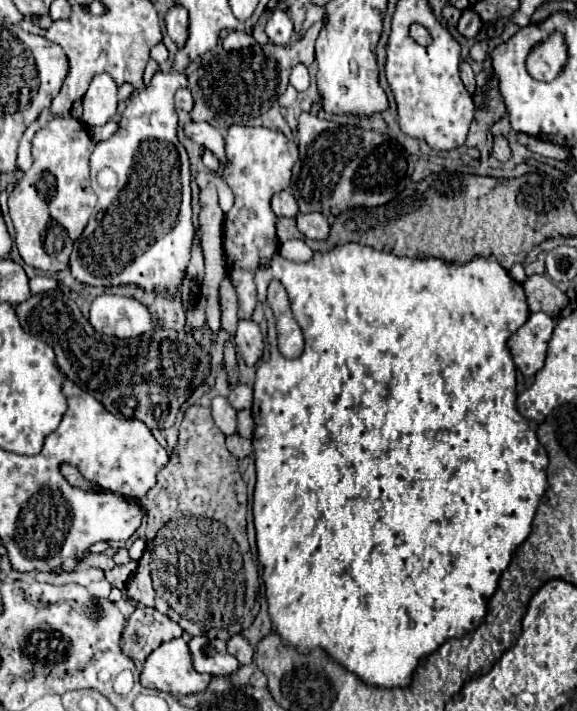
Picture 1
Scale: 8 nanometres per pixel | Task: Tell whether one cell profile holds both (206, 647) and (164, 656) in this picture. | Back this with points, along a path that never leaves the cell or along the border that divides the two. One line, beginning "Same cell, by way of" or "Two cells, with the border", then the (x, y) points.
Two cells, with the border (188, 638), (187, 643), (191, 654), (191, 661), (194, 670), (196, 670), (196, 672), (199, 672), (200, 674), (209, 674), (212, 678)

